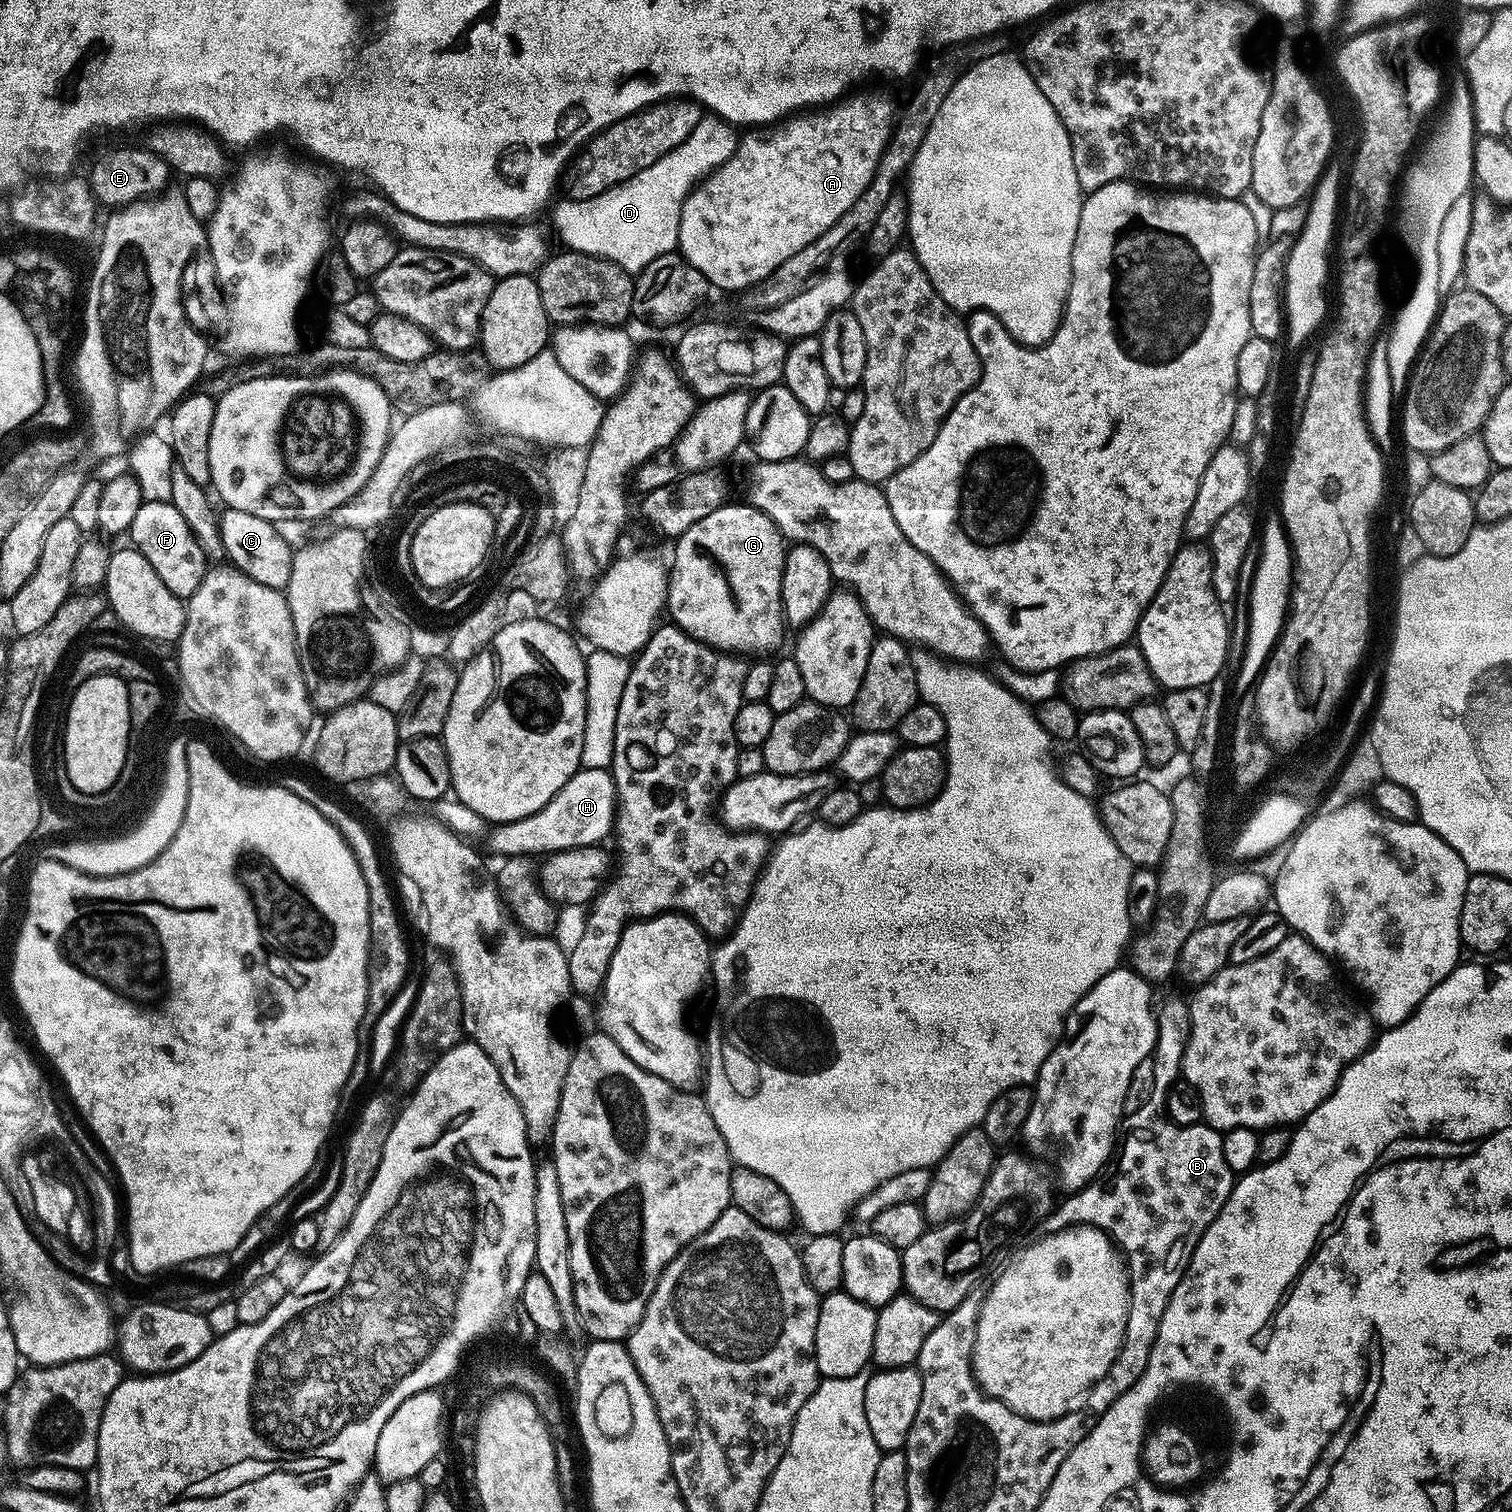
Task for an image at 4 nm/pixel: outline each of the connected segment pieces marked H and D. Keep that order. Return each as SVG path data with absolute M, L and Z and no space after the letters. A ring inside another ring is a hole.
M581 768L567 780L562 790L537 812L500 825L492 834L492 848L497 857L535 857L536 852L551 854L563 849L599 845L615 825L618 797L611 771L605 768Z
M704 118L690 138L670 154L658 158L654 166L646 166L626 182L615 184L597 196L585 195L580 200L564 200L560 208L573 212L564 222L564 233L560 240L565 249L577 248L587 256L597 256L619 266L623 272L638 274L654 258L677 251L679 242L679 222L683 203L688 198L686 189L696 188L701 181L721 168L736 152L738 132L733 125L719 118ZM672 164L684 164L684 180L672 177Z

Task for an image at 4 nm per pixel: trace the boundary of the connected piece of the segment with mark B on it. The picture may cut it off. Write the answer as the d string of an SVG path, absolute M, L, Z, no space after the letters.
M1153 1098L1136 1114L1127 1116L1122 1128L1122 1143L1118 1148L1118 1160L1120 1156L1118 1175L1139 1184L1144 1190L1168 1188L1167 1203L1174 1206L1177 1213L1188 1212L1186 1240L1189 1245L1194 1246L1200 1240L1200 1235L1214 1222L1214 1218L1220 1216L1226 1198L1232 1193L1234 1173L1230 1170L1230 1166L1226 1166L1226 1157L1222 1155L1223 1135L1206 1122L1201 1122L1194 1126L1186 1126L1186 1136L1180 1136L1180 1126L1168 1119L1163 1099L1160 1098Z

